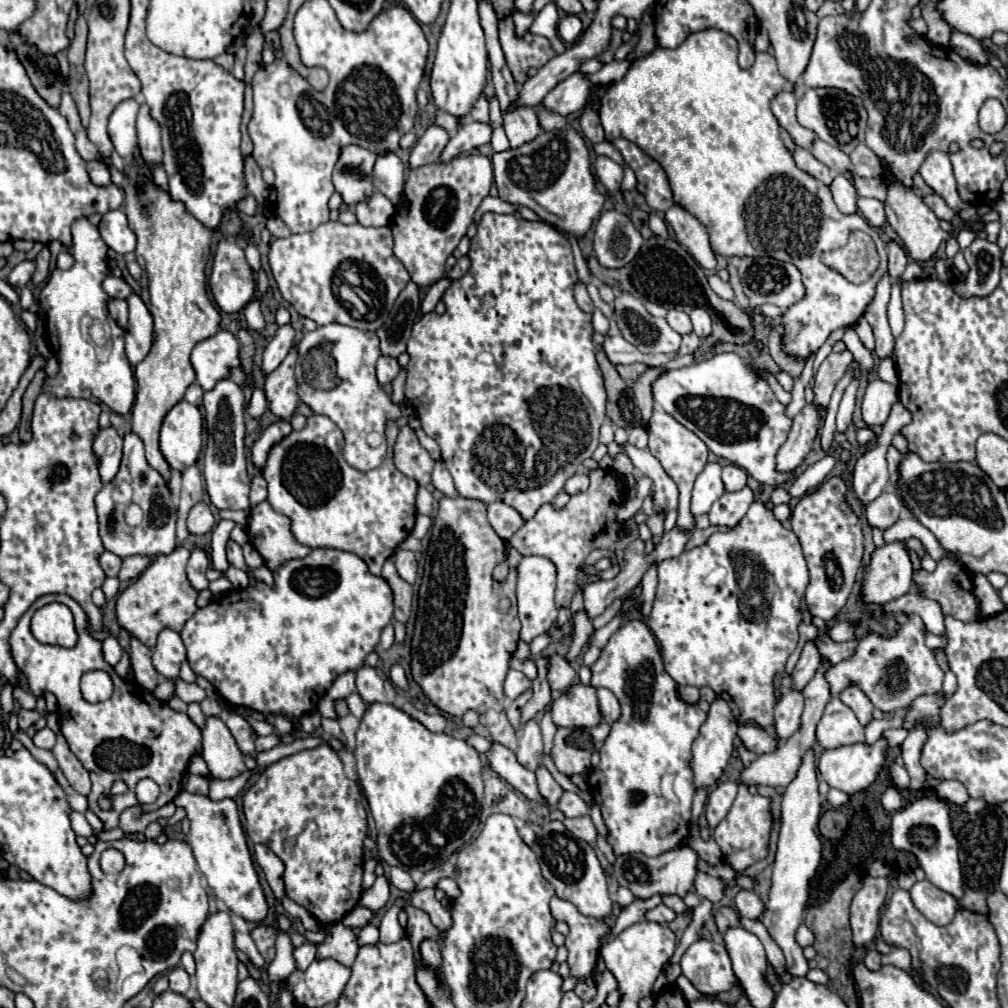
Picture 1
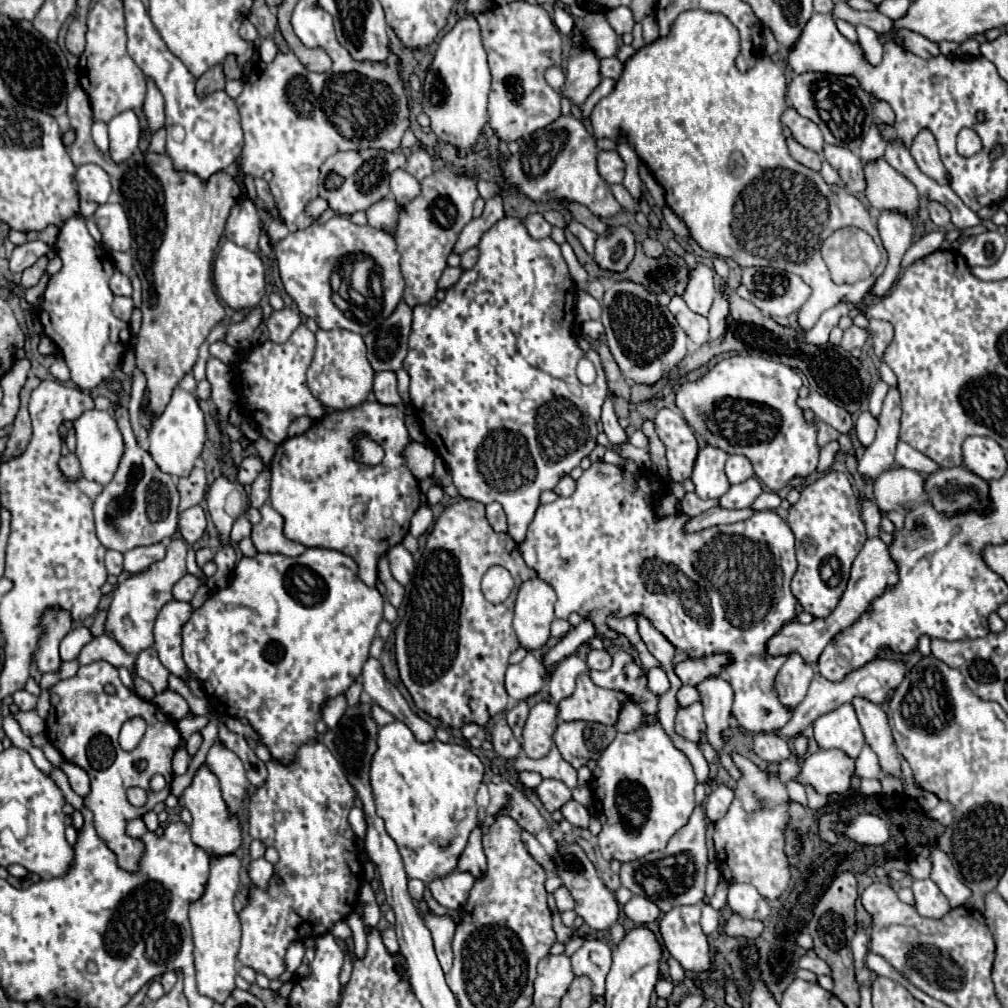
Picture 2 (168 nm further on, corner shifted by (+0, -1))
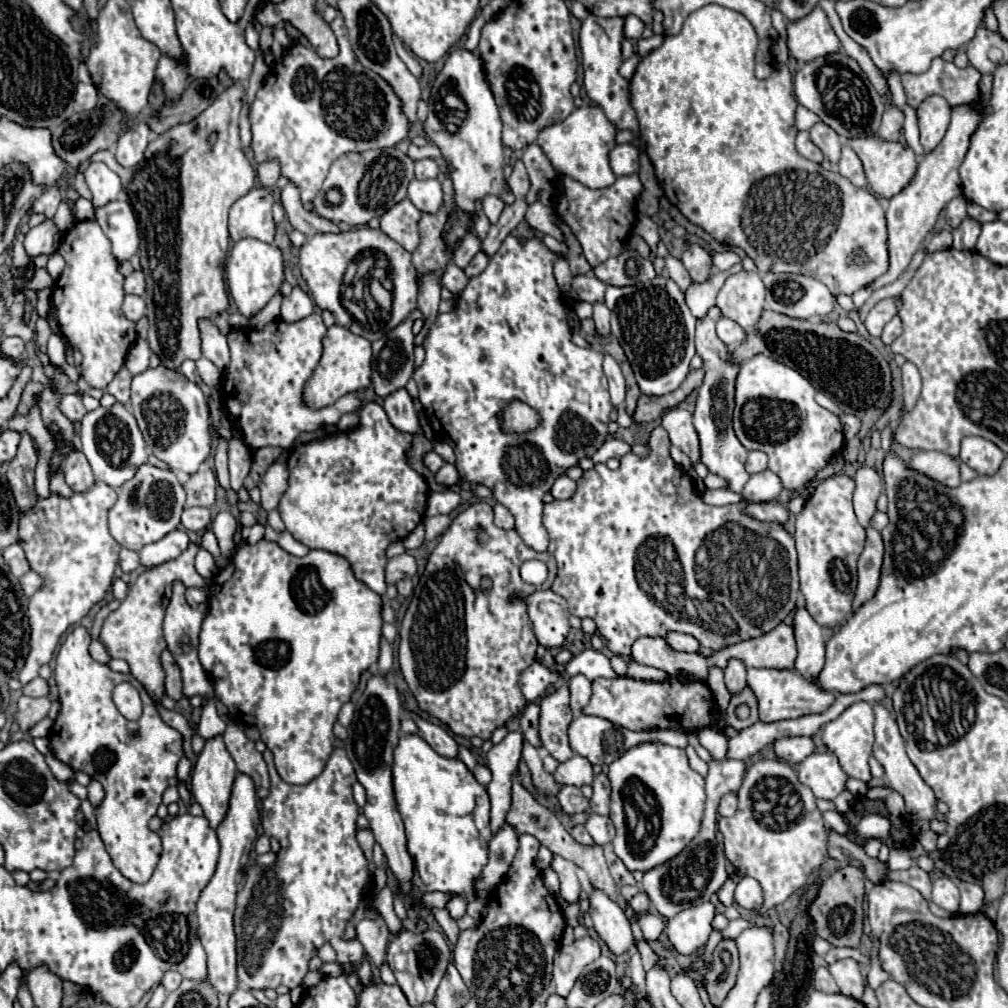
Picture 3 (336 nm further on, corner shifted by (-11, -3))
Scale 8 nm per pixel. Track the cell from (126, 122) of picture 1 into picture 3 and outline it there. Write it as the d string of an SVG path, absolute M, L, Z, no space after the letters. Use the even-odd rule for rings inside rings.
M138 124L132 130L128 130L126 134L122 134L116 144L116 160L124 168L132 168L140 164L144 160L148 138L150 138L150 128L146 124Z

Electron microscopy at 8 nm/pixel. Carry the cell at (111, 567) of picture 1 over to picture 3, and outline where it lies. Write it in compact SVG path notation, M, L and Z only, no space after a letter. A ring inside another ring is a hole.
M122 548L122 550L120 550L120 568L122 568L124 572L132 572L132 570L138 568L138 566L140 566L140 556L138 556L138 552L128 550L128 548Z

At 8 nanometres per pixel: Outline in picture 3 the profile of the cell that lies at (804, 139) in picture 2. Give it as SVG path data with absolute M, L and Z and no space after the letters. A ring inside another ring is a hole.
M820 122L820 124L812 126L810 138L822 150L822 154L836 166L840 160L840 146L842 146L840 136L832 128L826 128L826 124Z

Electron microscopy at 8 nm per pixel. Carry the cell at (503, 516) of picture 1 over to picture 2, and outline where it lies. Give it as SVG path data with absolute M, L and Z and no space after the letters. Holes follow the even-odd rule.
M497 502L487 504L487 520L495 532L507 532L507 516L503 506L499 506Z

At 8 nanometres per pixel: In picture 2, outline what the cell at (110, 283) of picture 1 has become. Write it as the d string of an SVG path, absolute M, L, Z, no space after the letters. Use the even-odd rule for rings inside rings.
M115 272L115 274L113 274L113 278L109 280L109 286L111 286L111 292L113 292L115 296L131 296L131 294L133 294L129 276L125 276L125 274L121 274L121 272Z

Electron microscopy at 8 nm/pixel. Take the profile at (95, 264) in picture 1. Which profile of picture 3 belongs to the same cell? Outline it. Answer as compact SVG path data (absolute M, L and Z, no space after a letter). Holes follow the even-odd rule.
M82 220L72 226L72 230L64 234L58 252L66 260L66 268L52 290L52 314L70 344L82 354L82 378L90 386L104 390L122 368L124 356L136 340L134 322L120 310L124 300L124 276L118 270L110 240L96 220Z

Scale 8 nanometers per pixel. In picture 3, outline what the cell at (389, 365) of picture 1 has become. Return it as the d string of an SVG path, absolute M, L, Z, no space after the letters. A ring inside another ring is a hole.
M404 388L390 394L384 400L384 412L388 420L394 424L394 428L398 428L400 432L410 432L410 434L420 432L420 424L418 424L418 416L416 416L412 398L408 396Z

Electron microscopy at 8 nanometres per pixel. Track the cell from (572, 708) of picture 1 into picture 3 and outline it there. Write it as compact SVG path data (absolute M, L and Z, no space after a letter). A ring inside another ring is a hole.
M618 676L614 680L598 678L592 682L592 698L588 706L582 710L584 714L606 718L614 724L620 724L628 730L642 732L642 730L680 730L680 732L698 732L706 726L712 726L716 730L724 730L726 726L732 726L734 730L744 730L758 722L758 702L754 700L754 692L750 692L750 686L746 686L742 692L734 694L730 698L730 704L724 712L716 710L716 700L712 696L712 690L702 680L690 680L688 676L668 676L664 682L650 682L650 680L634 680L628 676ZM738 704L750 706L750 716L746 720L736 718L734 708Z

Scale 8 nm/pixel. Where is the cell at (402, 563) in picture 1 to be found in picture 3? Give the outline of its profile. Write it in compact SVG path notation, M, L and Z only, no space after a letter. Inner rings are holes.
M410 554L394 556L386 562L386 584L396 584L402 578L412 578L416 574L416 560Z

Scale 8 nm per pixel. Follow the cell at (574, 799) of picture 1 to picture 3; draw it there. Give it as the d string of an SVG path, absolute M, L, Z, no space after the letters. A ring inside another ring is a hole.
M590 812L590 818L586 822L586 830L594 838L594 842L600 844L600 846L612 842L614 832L616 832L614 824L612 824L612 820L608 816L600 816L600 814L594 814L594 812Z

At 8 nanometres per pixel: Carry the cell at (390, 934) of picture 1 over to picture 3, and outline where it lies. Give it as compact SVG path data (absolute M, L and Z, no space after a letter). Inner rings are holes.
M402 930L398 932L390 944L388 944L388 952L386 952L386 962L392 968L398 986L402 988L404 996L408 998L408 1002L412 1006L420 1006L426 1002L434 1000L434 992L448 968L448 964L452 962L452 950L446 944L442 932L410 932L410 930Z

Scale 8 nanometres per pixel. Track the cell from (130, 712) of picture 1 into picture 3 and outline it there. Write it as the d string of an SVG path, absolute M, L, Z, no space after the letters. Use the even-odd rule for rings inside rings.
M80 626L66 636L64 644L58 650L54 678L56 684L60 684L60 704L62 704L62 708L60 708L58 718L54 720L54 726L48 734L48 740L50 740L52 754L60 762L68 764L72 770L86 772L90 778L98 780L104 786L106 798L100 804L100 812L96 812L98 832L100 832L100 836L106 844L106 850L108 850L114 866L128 880L144 884L144 882L150 880L150 876L152 876L152 872L154 872L154 868L160 860L160 854L162 854L160 836L156 832L150 832L148 822L156 814L156 808L162 802L162 792L168 786L178 784L176 764L184 756L182 738L174 728L170 728L168 724L162 722L160 714L156 712L156 706L154 706L152 698L148 698L144 686L132 674L112 672L107 664L92 660L88 651L91 640L91 635L88 634L86 628ZM120 682L130 682L140 692L140 698L144 702L144 712L136 722L126 720L112 702L112 690Z

